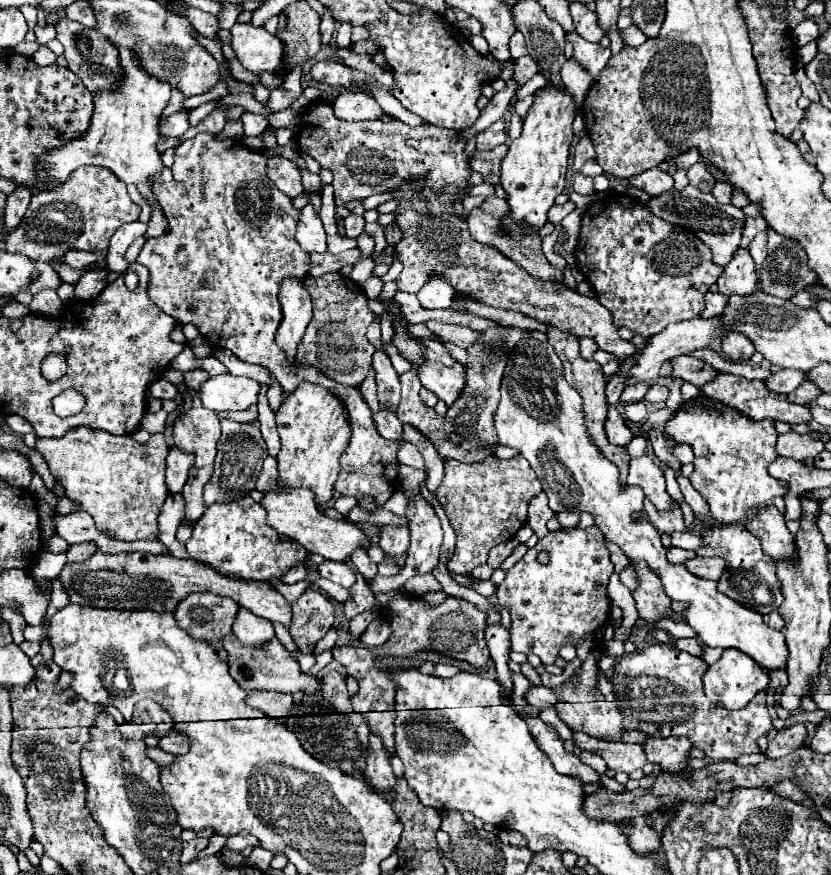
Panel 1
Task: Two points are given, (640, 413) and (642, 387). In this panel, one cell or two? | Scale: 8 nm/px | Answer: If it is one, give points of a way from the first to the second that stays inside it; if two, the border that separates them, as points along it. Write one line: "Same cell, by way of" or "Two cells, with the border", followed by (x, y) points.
Two cells, with the border (624, 405), (627, 405), (631, 402), (643, 401)

